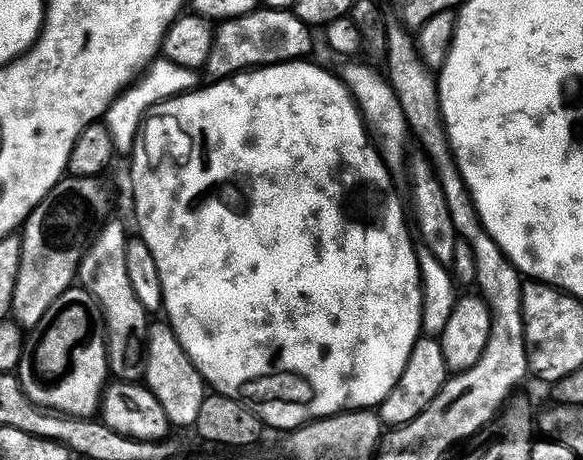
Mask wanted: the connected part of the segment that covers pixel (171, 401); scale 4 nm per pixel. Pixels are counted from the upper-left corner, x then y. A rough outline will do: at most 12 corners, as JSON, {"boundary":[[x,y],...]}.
{"boundary":[[150,328],[145,386],[172,428],[194,428],[209,384],[179,337]]}

